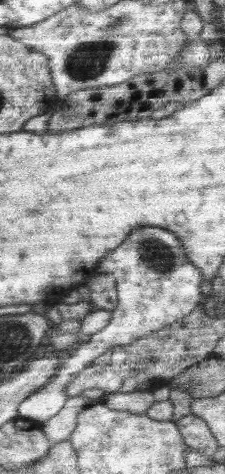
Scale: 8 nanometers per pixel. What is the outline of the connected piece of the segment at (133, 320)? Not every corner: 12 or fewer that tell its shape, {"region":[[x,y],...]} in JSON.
{"region":[[138,226],[100,260],[114,277],[108,325],[18,406],[42,424],[104,351],[190,316],[204,276],[182,242]]}

